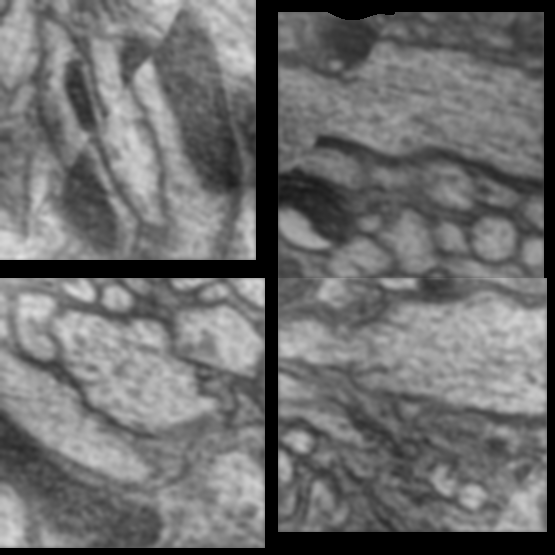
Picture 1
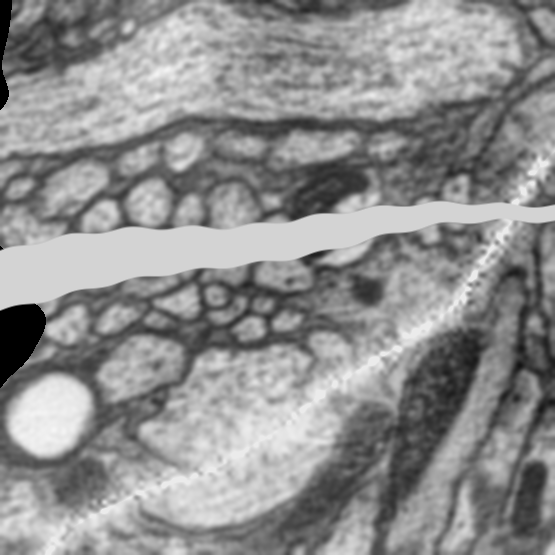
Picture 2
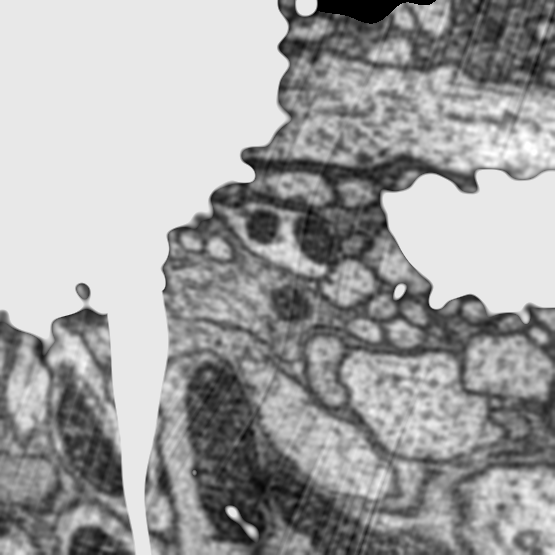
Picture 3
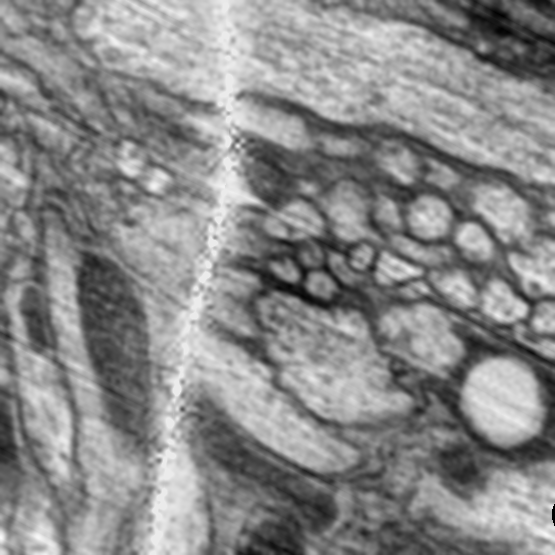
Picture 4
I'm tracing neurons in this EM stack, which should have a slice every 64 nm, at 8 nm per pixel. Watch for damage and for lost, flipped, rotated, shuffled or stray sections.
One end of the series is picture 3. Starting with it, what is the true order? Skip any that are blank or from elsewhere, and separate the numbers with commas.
3, 1, 4, 2

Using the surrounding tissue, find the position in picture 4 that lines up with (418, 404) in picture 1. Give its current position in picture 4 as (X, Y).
(109, 80)

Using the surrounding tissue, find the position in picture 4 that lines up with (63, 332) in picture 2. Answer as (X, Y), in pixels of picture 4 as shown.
(508, 311)

